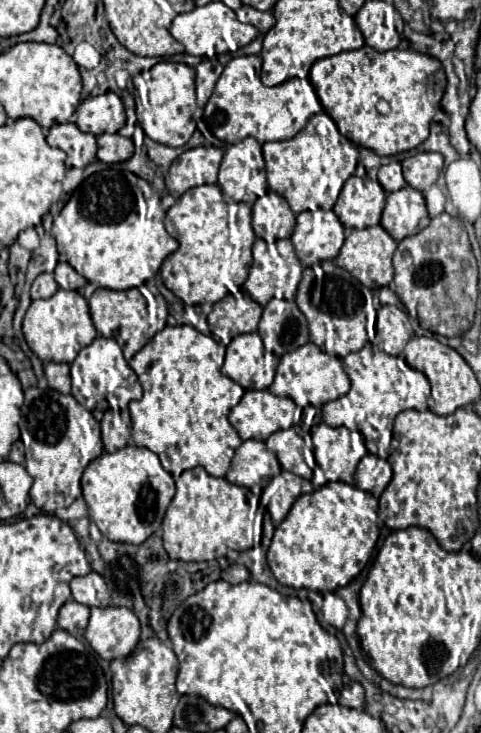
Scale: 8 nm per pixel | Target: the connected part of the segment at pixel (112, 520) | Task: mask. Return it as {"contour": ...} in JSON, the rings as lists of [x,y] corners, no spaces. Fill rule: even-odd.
{"contour":[[[126,445],[116,453],[102,453],[82,475],[82,493],[90,519],[106,539],[120,543],[144,543],[160,527],[174,491],[174,479],[164,471],[158,455],[136,445]]]}

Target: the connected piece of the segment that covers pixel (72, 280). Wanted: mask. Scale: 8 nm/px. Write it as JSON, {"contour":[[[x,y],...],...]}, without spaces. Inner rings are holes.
{"contour":[[[60,261],[56,265],[54,279],[62,289],[80,289],[82,285],[86,285],[86,279],[82,275],[78,275],[66,261]]]}

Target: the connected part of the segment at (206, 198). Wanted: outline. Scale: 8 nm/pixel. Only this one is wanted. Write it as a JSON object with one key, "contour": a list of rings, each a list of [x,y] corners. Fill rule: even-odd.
{"contour":[[[202,185],[186,191],[166,211],[166,231],[180,247],[160,267],[164,285],[188,305],[216,303],[226,293],[240,291],[252,265],[252,245],[256,240],[251,221],[251,207],[242,202],[228,205],[218,185]],[[227,285],[233,285],[233,292]]]}

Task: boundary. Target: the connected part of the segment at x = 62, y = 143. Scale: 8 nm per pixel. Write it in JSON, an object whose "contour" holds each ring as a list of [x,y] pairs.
{"contour":[[[74,123],[54,125],[46,141],[50,147],[58,147],[68,155],[68,167],[86,167],[96,157],[96,137],[92,133],[82,133]]]}

